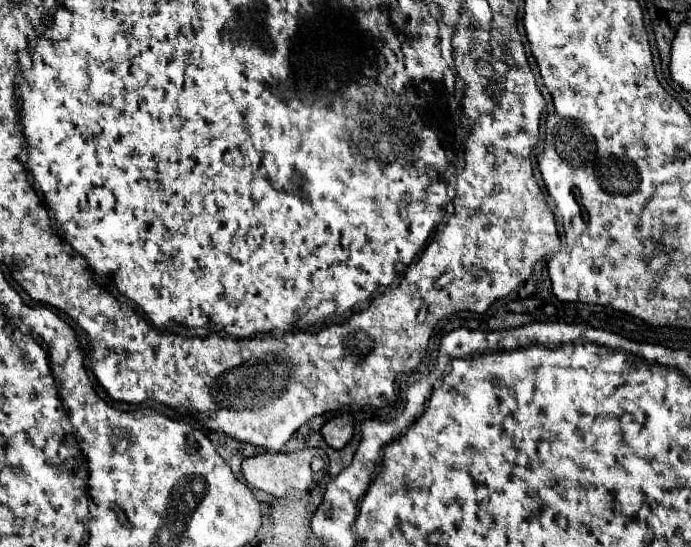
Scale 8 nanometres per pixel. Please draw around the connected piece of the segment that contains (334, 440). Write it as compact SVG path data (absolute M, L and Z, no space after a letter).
M339 414L337 418L331 418L321 428L321 434L331 448L341 450L349 444L349 440L353 436L353 418L349 414Z

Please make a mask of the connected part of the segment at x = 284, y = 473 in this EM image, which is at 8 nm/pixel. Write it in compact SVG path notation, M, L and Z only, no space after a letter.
M303 448L303 450L291 452L291 454L281 454L281 452L269 454L269 452L265 452L265 454L247 458L247 460L243 462L243 476L245 476L245 480L247 480L253 488L263 490L263 492L267 492L267 494L271 494L271 496L285 496L285 492L287 492L287 490L293 490L293 488L297 488L297 490L307 490L311 484L319 482L321 476L325 474L323 470L321 470L321 472L313 472L313 470L311 470L311 460L313 460L315 456L321 456L325 464L329 462L329 460L327 460L327 454L325 454L321 448Z

